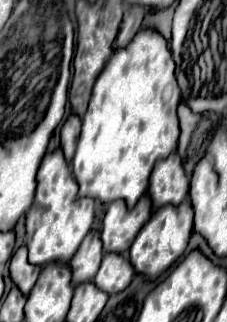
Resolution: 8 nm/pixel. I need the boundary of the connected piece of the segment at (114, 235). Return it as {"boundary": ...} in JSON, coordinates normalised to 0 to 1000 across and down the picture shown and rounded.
{"boundary":[[[634,602],[590,646],[555,646],[546,621],[493,621],[449,683],[449,758],[458,783],[555,783],[617,714],[617,696],[670,665],[652,602]]]}

